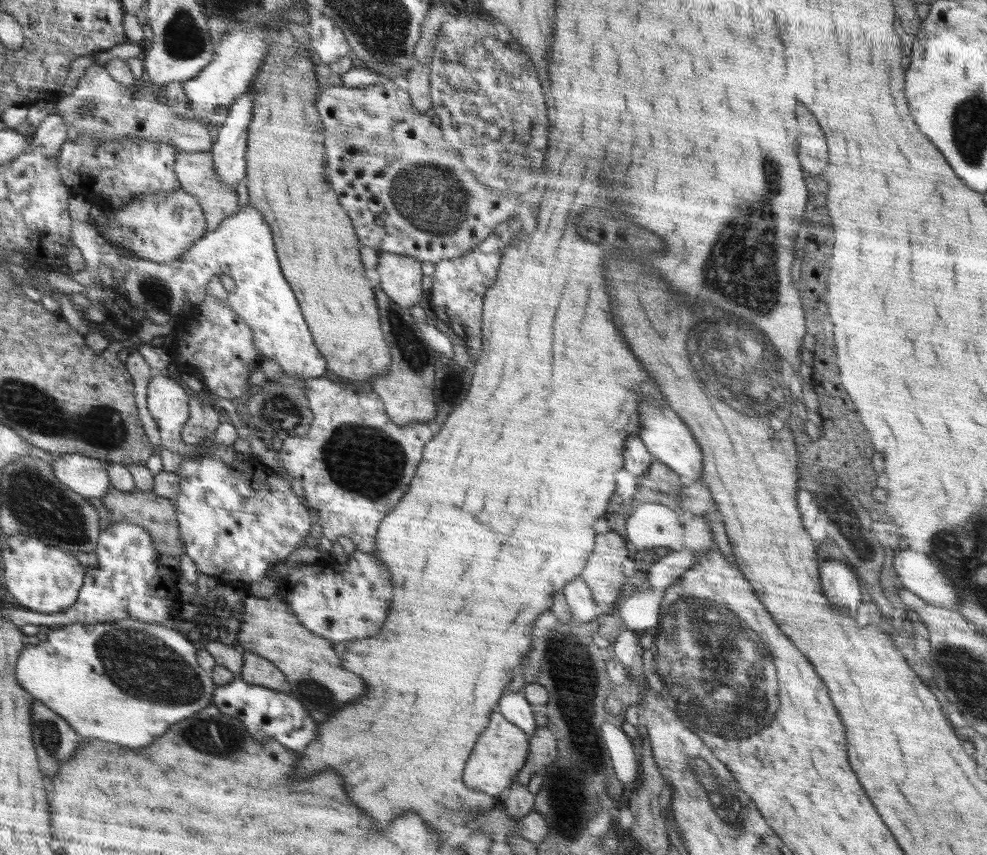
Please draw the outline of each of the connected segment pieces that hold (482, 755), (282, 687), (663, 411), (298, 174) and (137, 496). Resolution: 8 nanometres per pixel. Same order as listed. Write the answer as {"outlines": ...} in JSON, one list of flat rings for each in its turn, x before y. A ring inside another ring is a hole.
{"outlines":[[[494,712,490,726,480,734,480,740,473,749,464,770,464,782,470,788,484,791,490,796,498,797,502,790,513,785,517,773,525,766,528,754,528,736,518,725,510,722,504,715]],[[243,653,240,675,240,678,250,685,269,687,284,694,290,693,290,682,286,675,278,670,278,666,254,653]],[[644,399,639,406,639,438,647,451,662,464,695,481,700,481,702,470,702,451,694,438,690,436,690,429,672,412,670,408,662,408,654,399]],[[285,30,274,31,269,38,269,49,265,60,261,64,261,68,251,85,252,104,254,104,252,112,254,114,252,114,250,128,247,130,248,144,245,152,245,178,248,186,248,203,263,216,266,224,270,227,270,231,272,231,275,251,278,254,277,257,282,274,290,282,290,286,292,286,292,290,294,290,294,294,296,294,296,298,300,302,301,312,311,330,315,345,327,362,327,375,337,380,348,380,355,384,369,385,372,378,385,375,388,372,391,365,391,352,388,340,385,338,381,327,381,319,378,320,380,318,380,310,377,305,377,296,374,295,374,290,372,290,372,281,364,278,364,264,360,262,360,256,358,256,358,248,360,246,358,246,359,238,356,238,357,232,354,232,354,228,350,224,351,218,348,218,348,212,344,212,345,208,342,208,341,204,338,204,338,200,334,198,334,190,330,188,331,183,326,178,329,174,329,168,326,168,326,160,324,160,324,146,322,146,322,142,325,142,325,136,322,136,323,122,317,110,316,92,318,92,317,74,314,74,314,64,312,64,310,56,306,54,306,50]],[[110,487,102,496,102,504,106,508,106,512,110,514,111,523,114,522,133,522,138,526,149,531,149,535,153,538,153,545,162,555,174,556,178,558,185,554,183,549,183,541,179,531,179,524,176,520,175,500,169,500,150,491,121,491]]]}

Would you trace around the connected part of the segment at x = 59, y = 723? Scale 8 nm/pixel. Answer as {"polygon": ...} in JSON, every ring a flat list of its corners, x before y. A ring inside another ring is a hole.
{"polygon":[[34,701,33,714,34,743,40,756,40,762,44,764,46,776,54,776,60,762,68,760,72,754,78,752,81,745,80,735,65,722,60,715,44,706,42,701]]}

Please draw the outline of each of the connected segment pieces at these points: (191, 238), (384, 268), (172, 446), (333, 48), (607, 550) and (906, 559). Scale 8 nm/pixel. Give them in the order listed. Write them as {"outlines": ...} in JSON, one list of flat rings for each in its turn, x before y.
{"outlines":[[[176,190,168,194,144,194,134,197,128,206,112,211,102,237,108,244,118,245,133,256,152,262,174,262,178,260,207,234,204,211,189,192]],[[380,253,374,275,379,287,393,302,403,307,419,304,424,278,420,261,411,256]],[[154,373,150,379,147,389,147,410,152,415,156,423,161,445,174,454,181,454,184,456,193,456,196,454,195,449,186,446,182,440,181,430,184,429,184,424,189,420,189,390,184,384,176,383,170,379,167,374]],[[316,13,306,28,312,52,320,63,329,65,350,54,351,48,346,42,344,33,332,18]],[[602,529,595,538,594,550,580,576,588,583,600,613,616,610,624,578,623,564,628,558,626,542,612,529]],[[897,550,894,568,904,588,924,602,956,611,961,597,952,581,920,551]]]}

